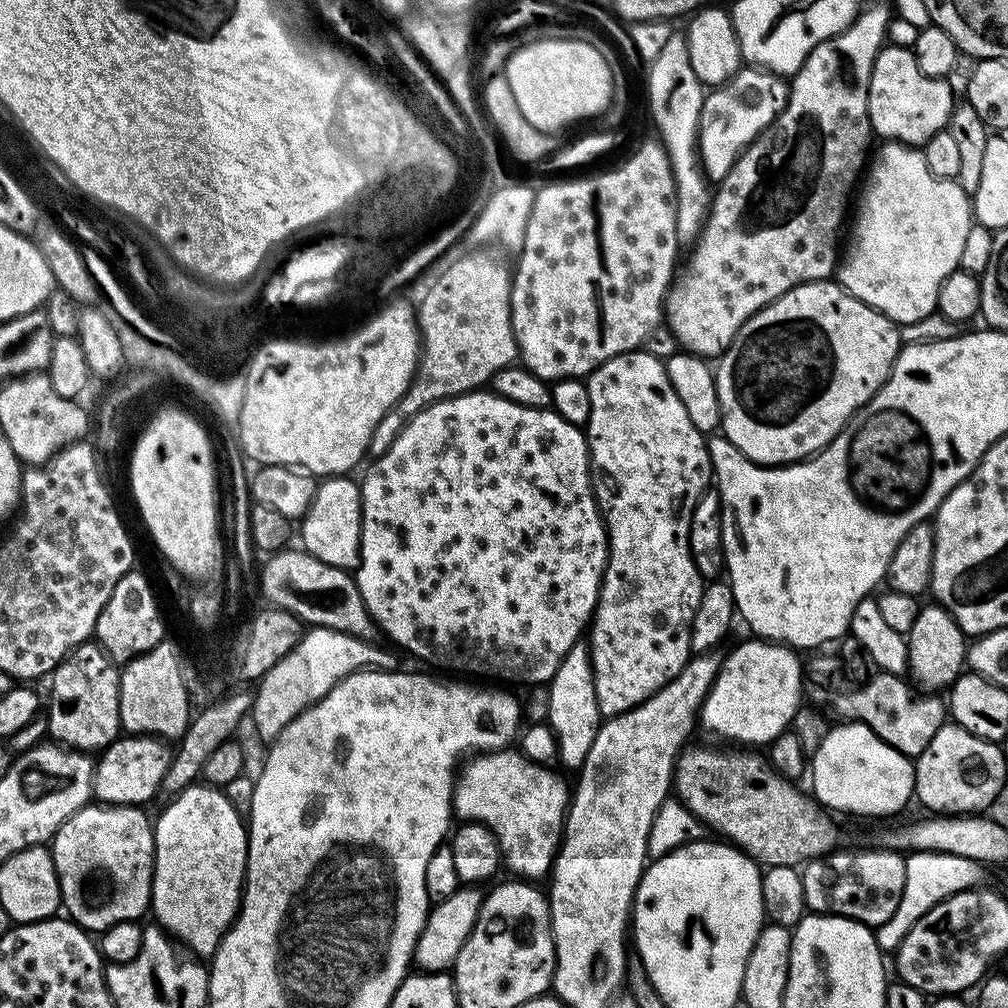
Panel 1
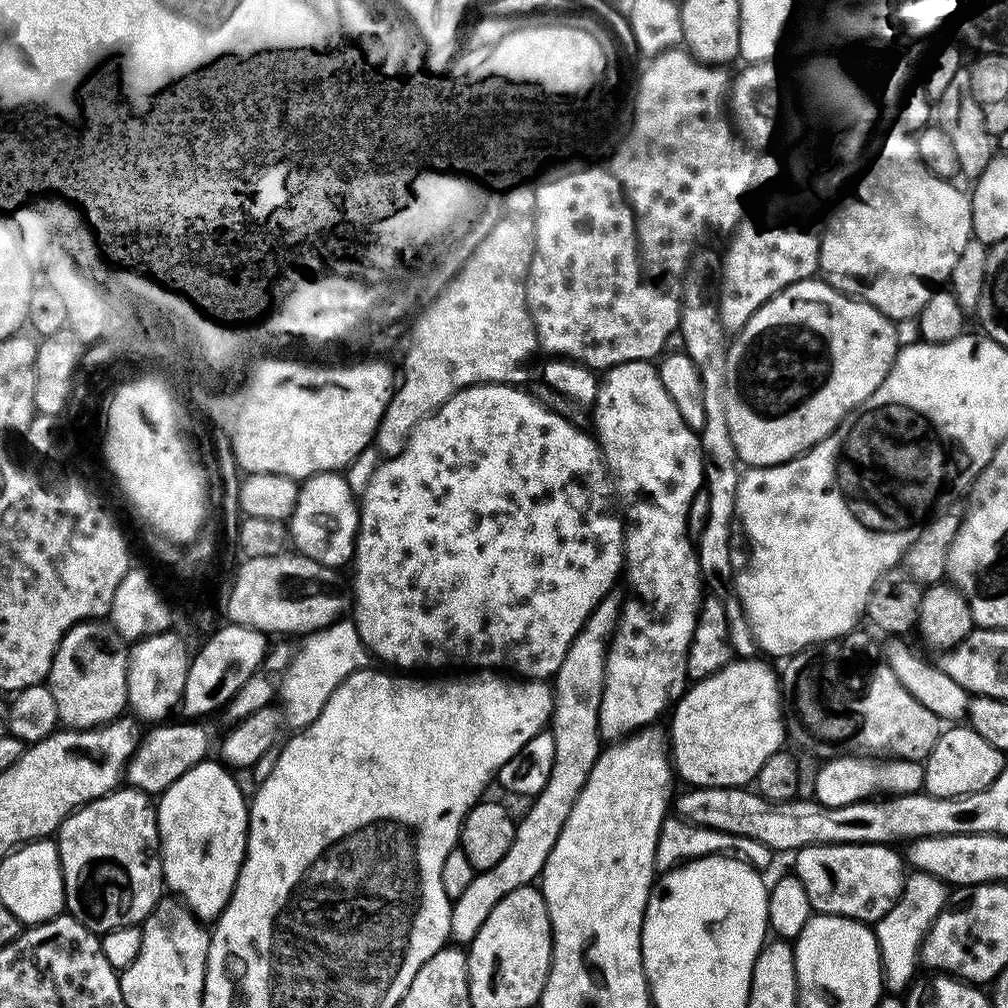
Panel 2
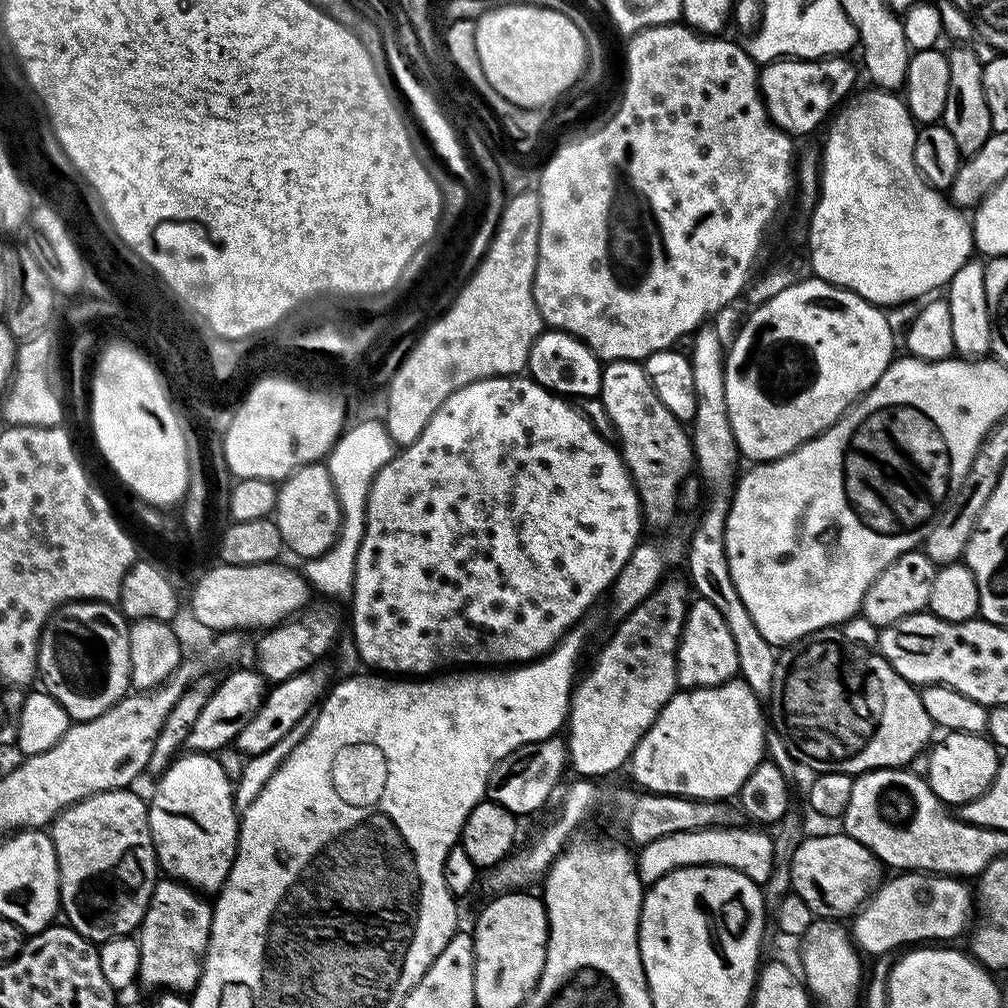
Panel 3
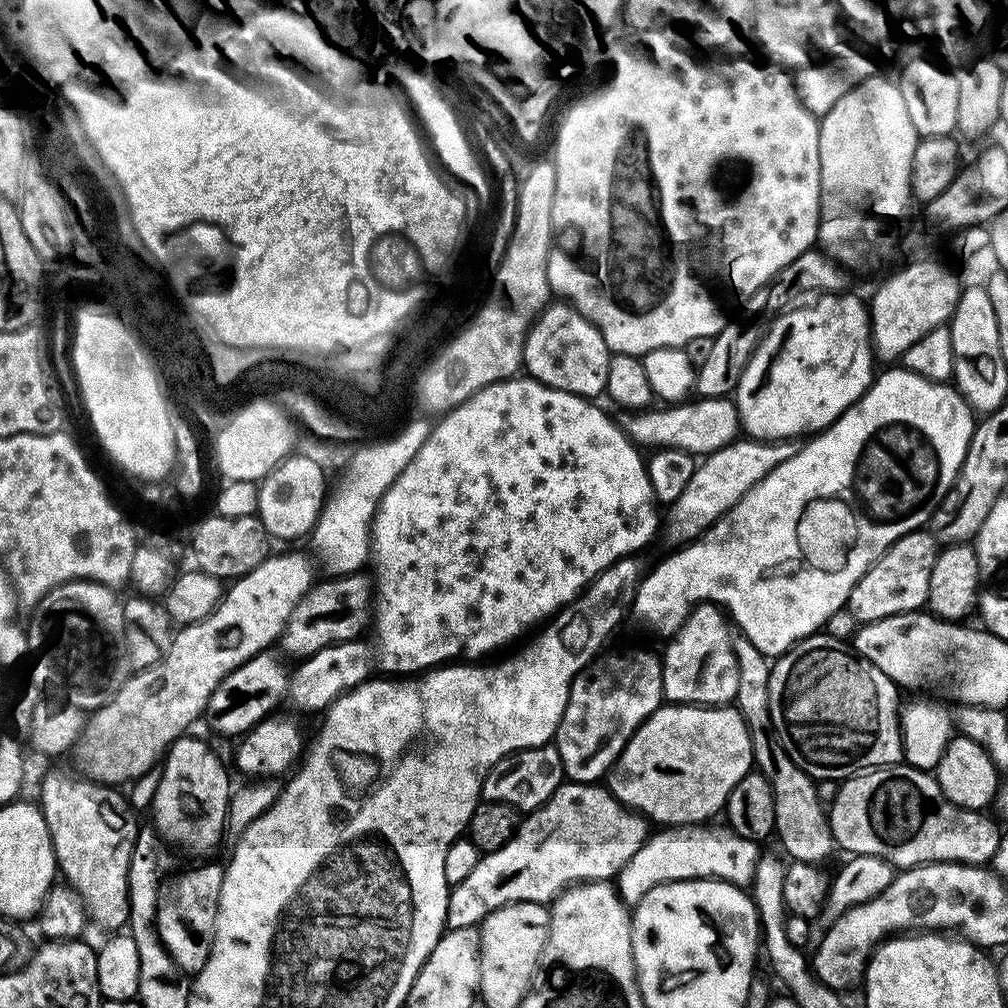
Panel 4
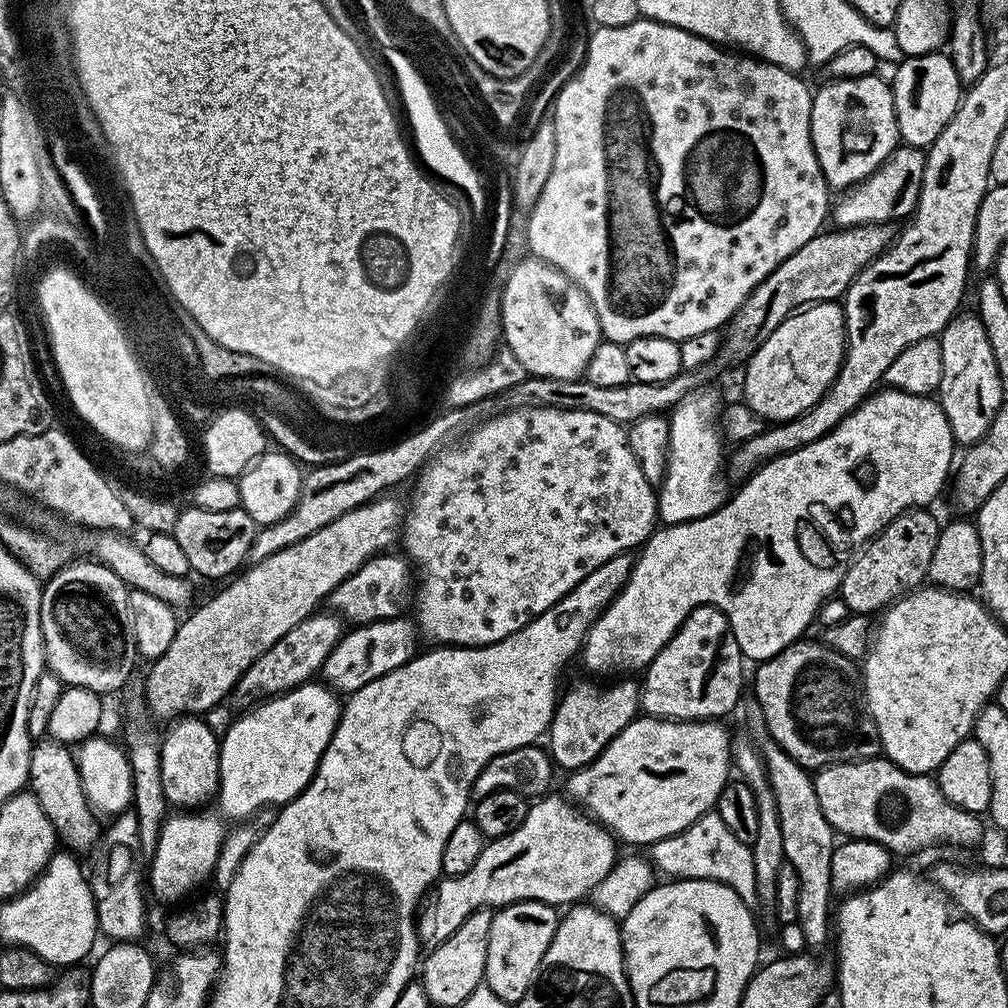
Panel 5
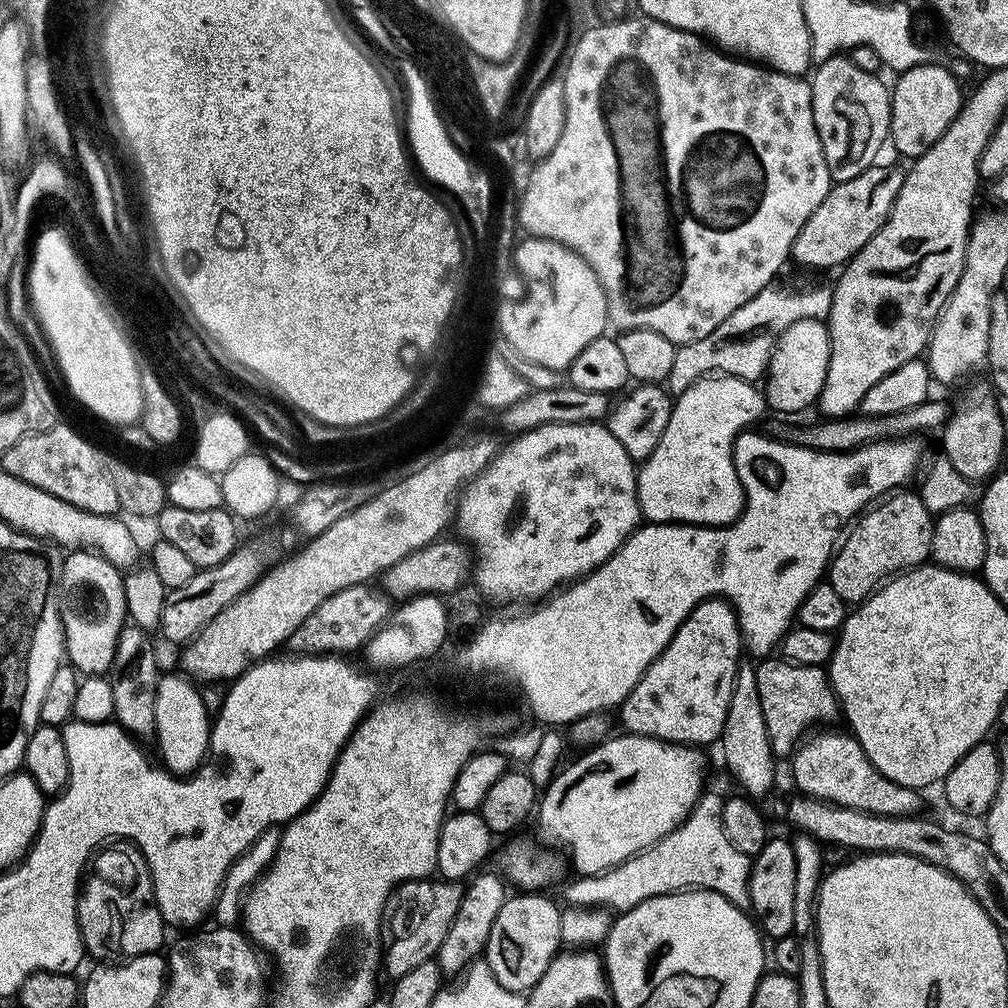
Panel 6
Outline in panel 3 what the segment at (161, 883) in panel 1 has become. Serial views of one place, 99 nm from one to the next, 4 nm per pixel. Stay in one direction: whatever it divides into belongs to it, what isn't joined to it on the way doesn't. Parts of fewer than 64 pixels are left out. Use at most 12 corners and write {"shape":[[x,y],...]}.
{"shape":[[177,755],[148,825],[161,869],[219,893],[240,838],[217,757]]}

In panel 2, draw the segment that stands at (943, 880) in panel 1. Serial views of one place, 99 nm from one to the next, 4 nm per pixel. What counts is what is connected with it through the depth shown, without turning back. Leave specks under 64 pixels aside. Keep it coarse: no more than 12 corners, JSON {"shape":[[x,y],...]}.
{"shape":[[918,870],[875,921],[882,984],[901,993],[918,968],[924,933],[947,900]]}

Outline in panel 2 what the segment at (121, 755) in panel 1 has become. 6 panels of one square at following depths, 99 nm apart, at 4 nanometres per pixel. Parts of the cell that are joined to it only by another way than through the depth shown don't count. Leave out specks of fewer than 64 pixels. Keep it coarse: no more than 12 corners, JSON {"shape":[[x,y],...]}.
{"shape":[[200,722],[139,737],[126,780],[159,794],[209,755]]}

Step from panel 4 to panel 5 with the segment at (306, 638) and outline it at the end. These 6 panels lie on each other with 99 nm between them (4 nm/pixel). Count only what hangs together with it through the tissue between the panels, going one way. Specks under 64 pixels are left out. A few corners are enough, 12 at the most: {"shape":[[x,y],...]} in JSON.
{"shape":[[403,555],[366,561],[327,607],[359,626],[394,619],[414,572]]}

